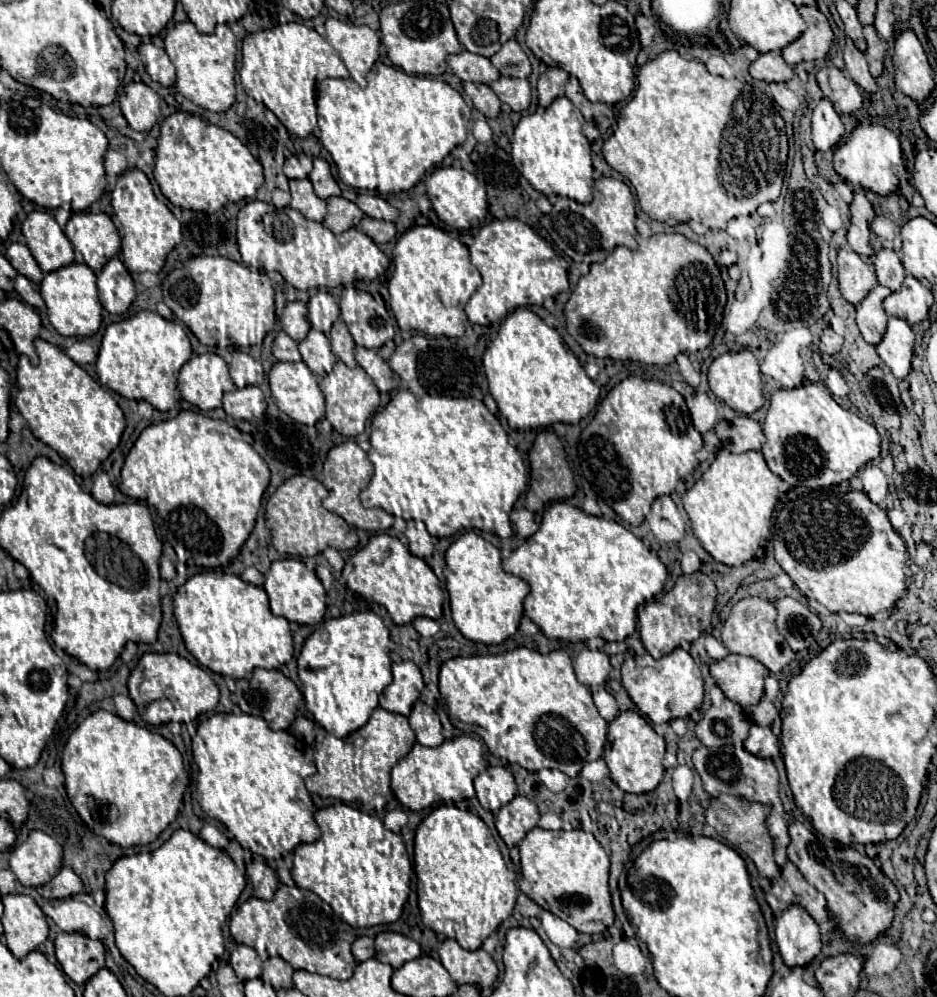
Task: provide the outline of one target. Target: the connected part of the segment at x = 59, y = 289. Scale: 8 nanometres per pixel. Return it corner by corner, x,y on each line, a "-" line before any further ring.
70,264
48,272
40,282
42,298
48,306
48,318
54,330
62,336
92,336
102,322
102,304
98,300
96,276
86,264

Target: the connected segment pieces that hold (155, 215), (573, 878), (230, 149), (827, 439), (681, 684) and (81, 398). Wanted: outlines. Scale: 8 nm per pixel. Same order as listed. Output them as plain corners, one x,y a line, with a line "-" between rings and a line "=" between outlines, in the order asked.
128,170
116,180
116,188
112,190
112,208
114,216
120,222
120,236
122,236
122,260
130,274
138,272
154,272
158,274
166,262
166,256
174,250
176,244
182,240
180,222
162,204
146,178
140,170
=
534,828
520,842
522,876
532,884
532,900
550,910
582,934
600,934
614,924
614,910
608,890
610,858
594,838
584,830
544,830
=
176,112
176,114
168,116
160,126
154,178
156,178
162,194
174,206
178,206
182,210
194,210
194,212
206,212
206,214
214,214
232,202
240,202
244,198
254,198
256,190
264,184
260,162
250,154
250,150
234,134
202,120
200,116
186,114
186,112
=
816,384
776,390
762,430
766,434
766,444
762,446
766,464
790,486
826,488
840,484
880,454
880,434
874,424
840,408
832,394
=
676,648
672,654
662,656
660,660
654,660
650,654
626,660
622,664
622,686
640,712
646,714
654,724
664,724
672,718
688,718
690,712
702,704
704,696
700,668
682,648
=
40,338
34,346
40,364
32,366
26,356
20,358
14,402
32,434
66,458
80,478
90,478
120,444
126,426
124,414
112,394
96,384
78,364
74,364
62,348

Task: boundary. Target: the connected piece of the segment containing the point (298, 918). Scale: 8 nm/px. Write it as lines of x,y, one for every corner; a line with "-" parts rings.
282,884
272,900
246,900
232,914
230,932
238,944
254,948
262,960
266,960
266,956
280,956
294,970
348,980
356,968
354,956
350,952
350,944
356,938
354,930
344,924
314,892
302,890
298,886

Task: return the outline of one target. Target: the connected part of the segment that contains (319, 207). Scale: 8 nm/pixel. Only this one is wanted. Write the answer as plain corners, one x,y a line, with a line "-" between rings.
308,178
304,180
290,180
290,194
292,194
292,202
290,208
302,212
308,220
314,222
324,222
326,218
326,202
320,200

